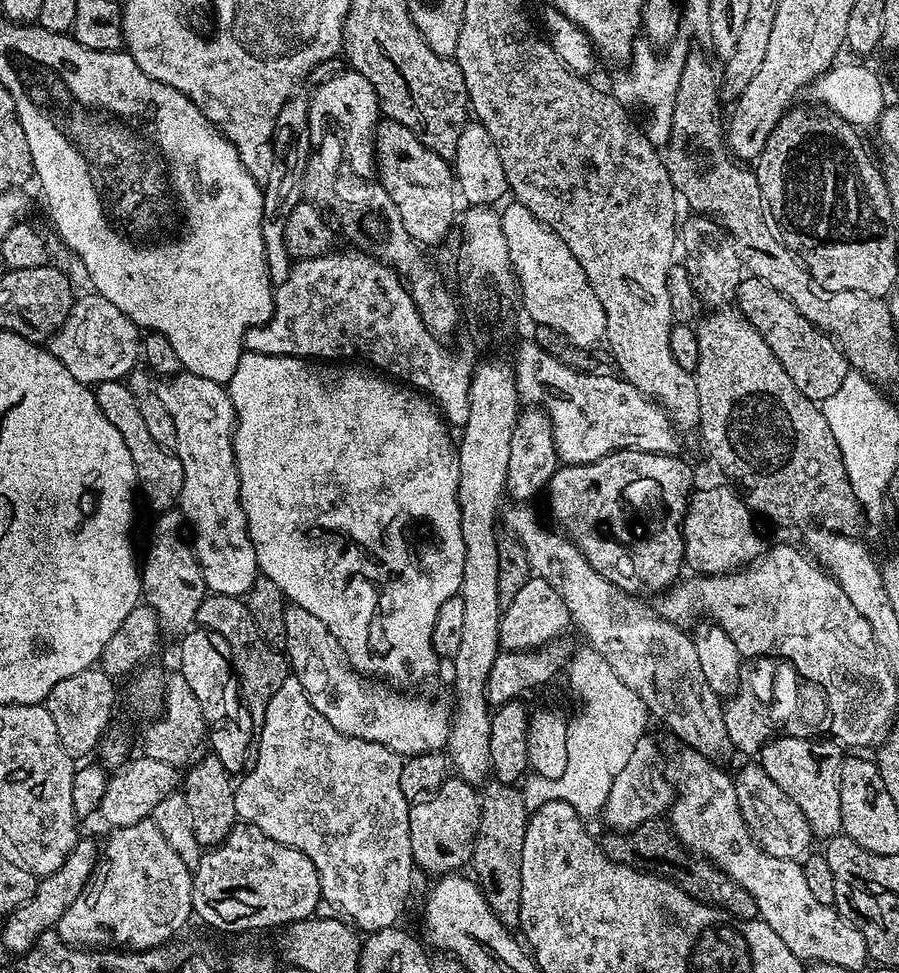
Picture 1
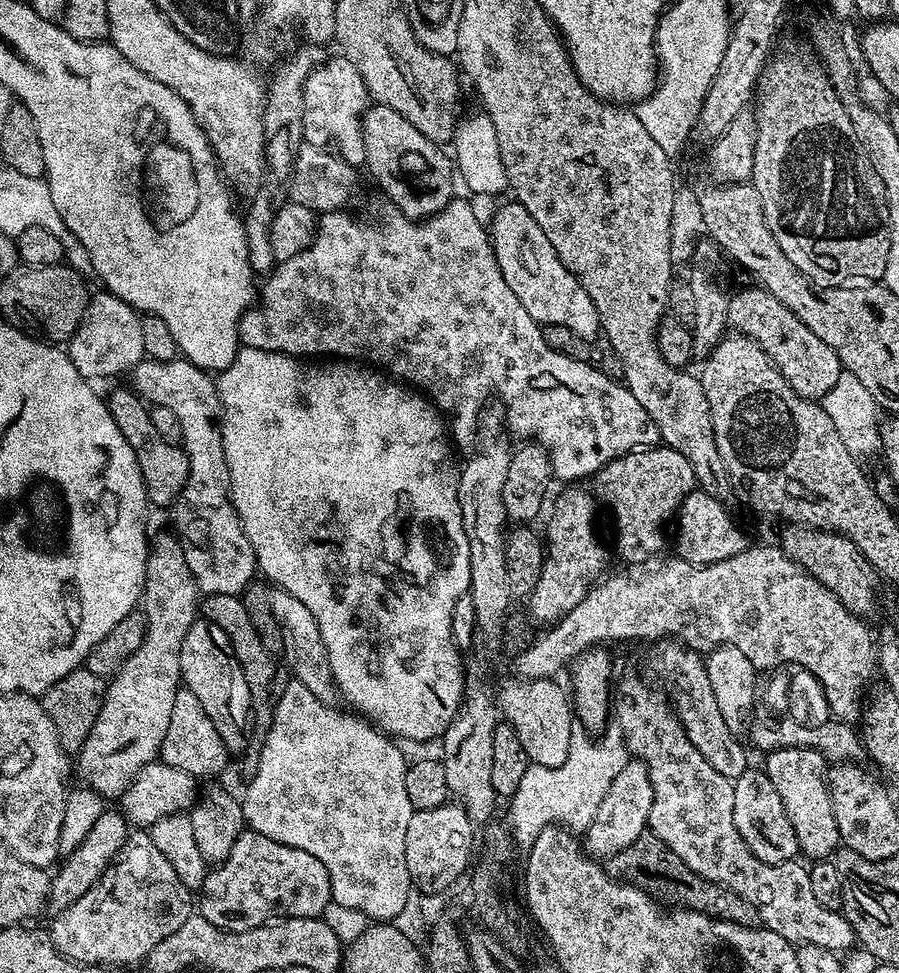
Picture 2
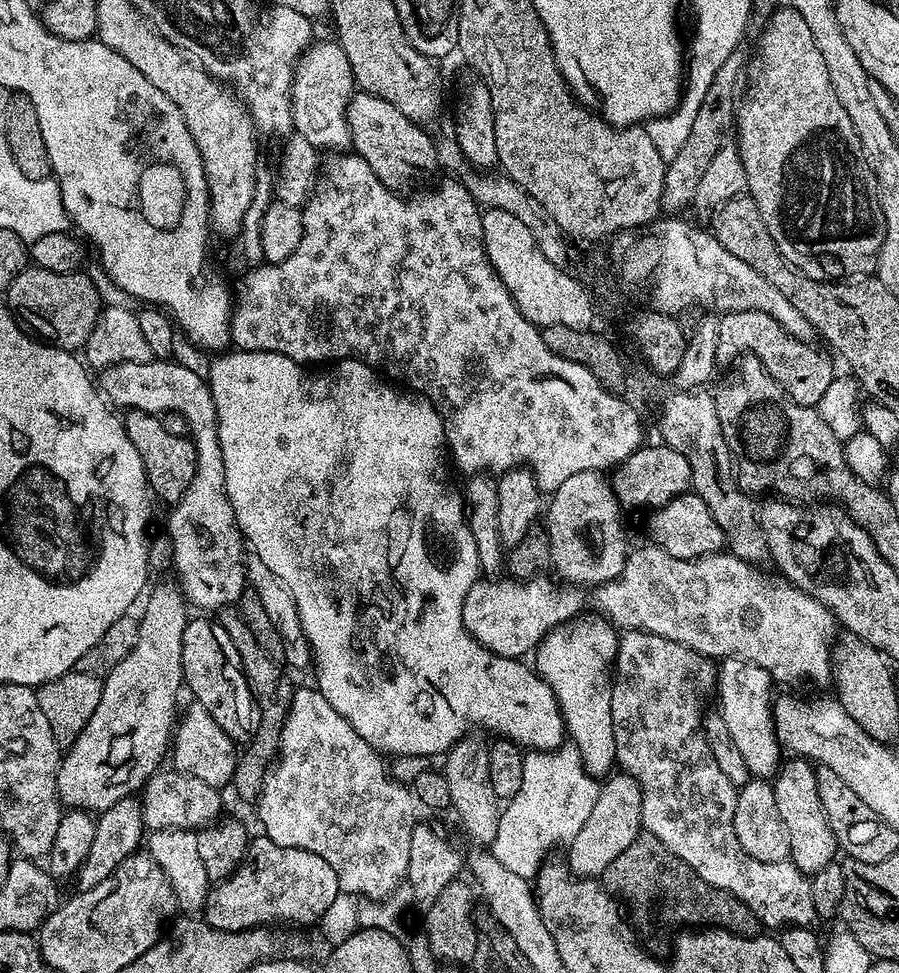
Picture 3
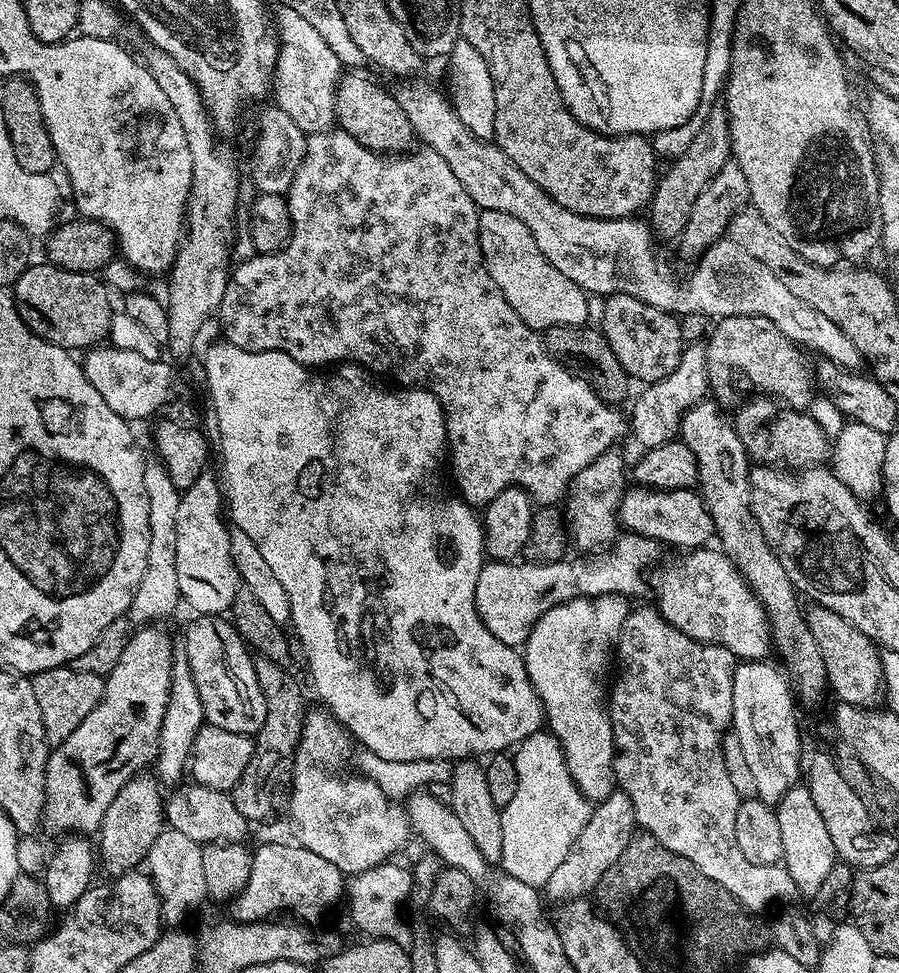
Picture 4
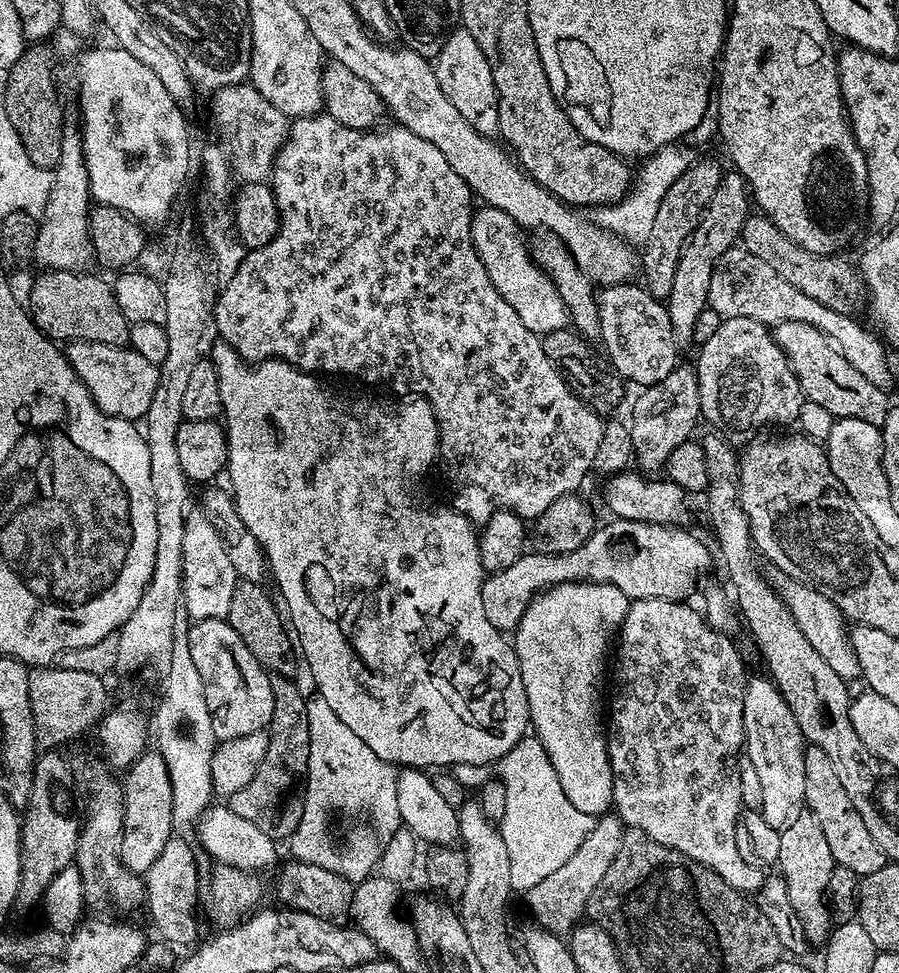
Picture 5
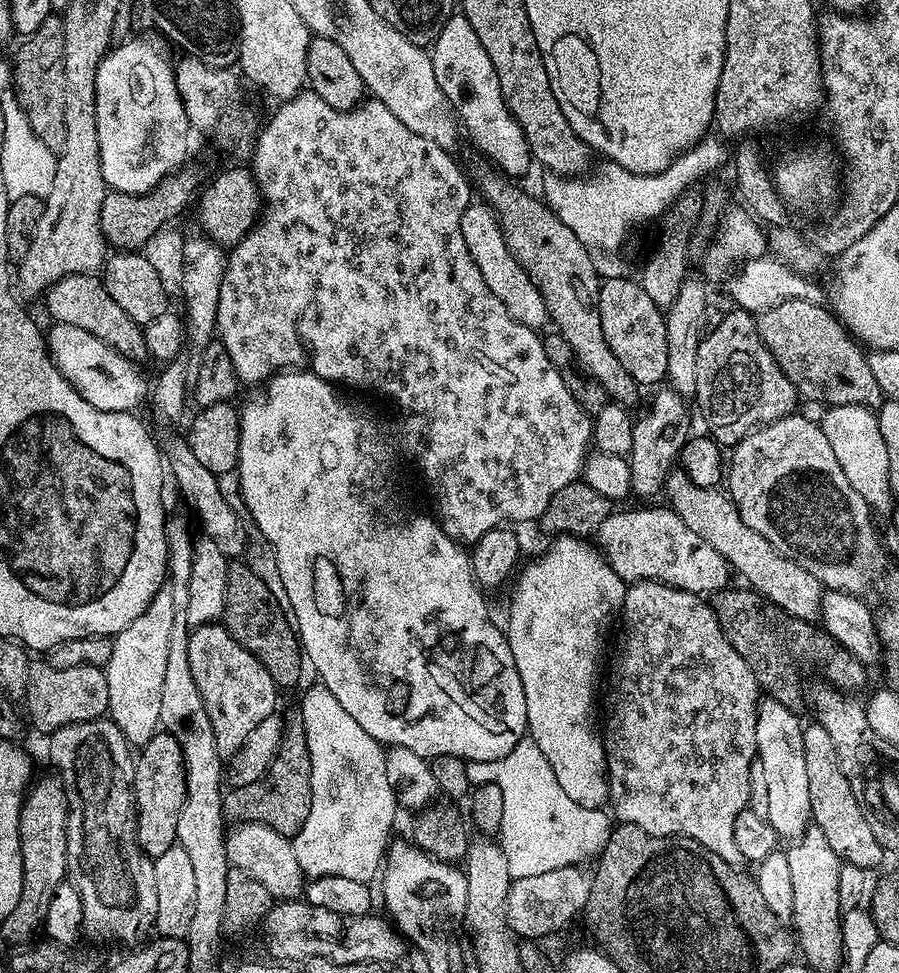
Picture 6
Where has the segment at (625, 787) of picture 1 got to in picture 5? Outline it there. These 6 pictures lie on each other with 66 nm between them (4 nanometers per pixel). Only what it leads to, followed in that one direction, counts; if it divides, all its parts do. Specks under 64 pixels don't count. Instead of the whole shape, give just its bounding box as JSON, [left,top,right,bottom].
[527,814,626,934]

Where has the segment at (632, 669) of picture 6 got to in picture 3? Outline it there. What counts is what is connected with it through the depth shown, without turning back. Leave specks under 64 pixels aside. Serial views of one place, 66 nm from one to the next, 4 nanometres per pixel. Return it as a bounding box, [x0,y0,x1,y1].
[610,631,818,930]

